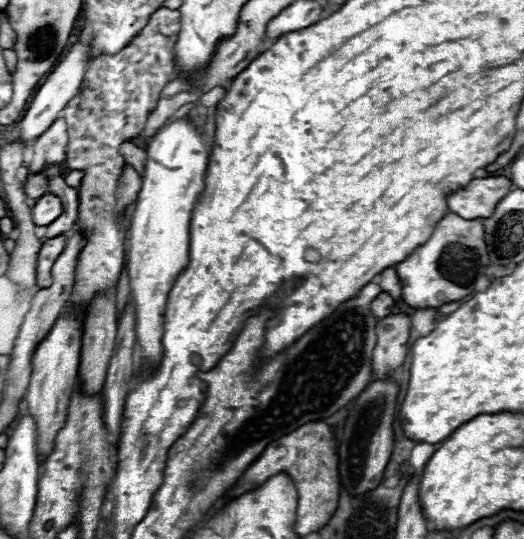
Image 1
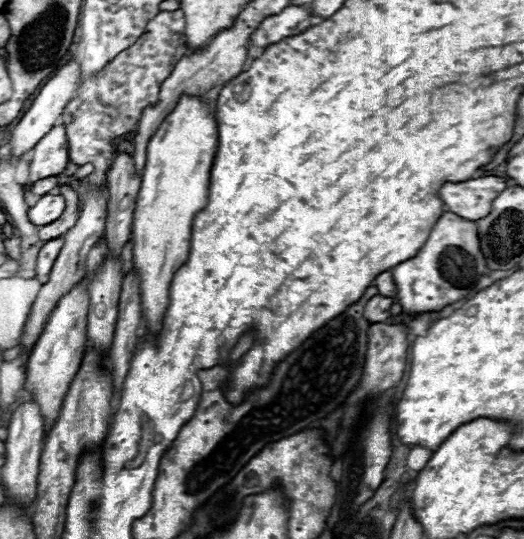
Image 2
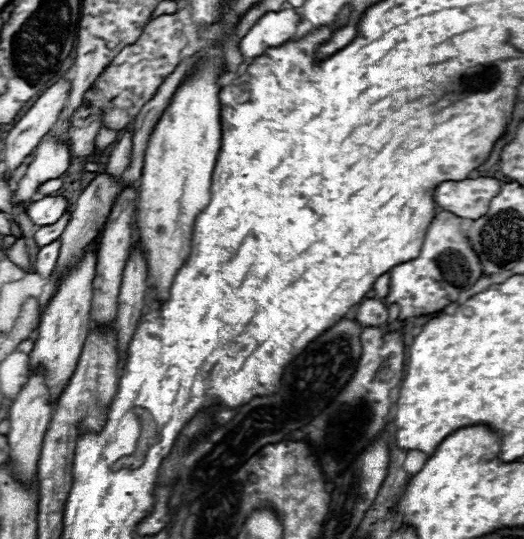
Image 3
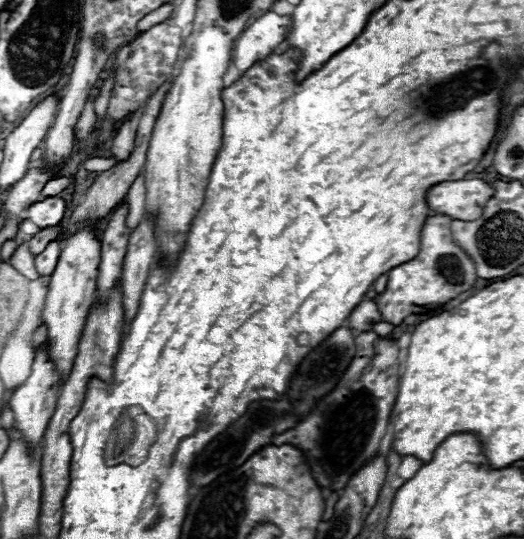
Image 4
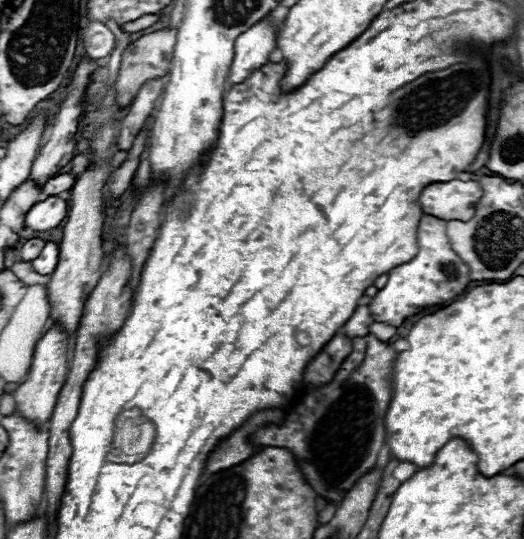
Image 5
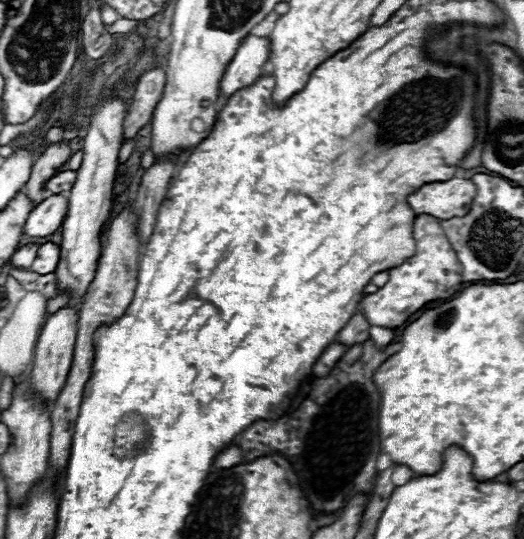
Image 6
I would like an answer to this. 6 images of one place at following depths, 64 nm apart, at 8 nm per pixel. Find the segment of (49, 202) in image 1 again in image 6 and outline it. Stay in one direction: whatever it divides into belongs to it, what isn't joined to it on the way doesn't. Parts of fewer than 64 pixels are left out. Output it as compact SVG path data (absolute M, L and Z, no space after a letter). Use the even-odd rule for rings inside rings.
M54 194L40 202L30 214L24 224L24 234L34 238L44 238L54 234L64 222L64 196Z

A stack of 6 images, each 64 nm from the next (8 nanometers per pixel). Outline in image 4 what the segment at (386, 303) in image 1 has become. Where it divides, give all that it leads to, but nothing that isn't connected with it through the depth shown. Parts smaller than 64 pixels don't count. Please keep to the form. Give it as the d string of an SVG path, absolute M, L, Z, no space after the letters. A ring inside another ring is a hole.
M368 300L368 302L360 302L354 308L350 318L346 320L346 326L356 332L368 332L368 330L372 330L372 326L376 322L380 322L380 312L378 312L376 304L372 300Z

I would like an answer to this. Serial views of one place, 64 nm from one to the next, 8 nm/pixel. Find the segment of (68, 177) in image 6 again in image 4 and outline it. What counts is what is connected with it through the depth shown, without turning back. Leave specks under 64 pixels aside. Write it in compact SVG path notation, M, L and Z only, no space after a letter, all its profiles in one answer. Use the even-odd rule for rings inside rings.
M62 176L62 178L52 178L52 180L48 180L46 182L46 186L42 188L42 196L46 198L46 196L56 196L56 194L60 194L64 188L68 188L70 186L70 180L66 178L66 176Z

